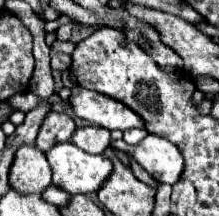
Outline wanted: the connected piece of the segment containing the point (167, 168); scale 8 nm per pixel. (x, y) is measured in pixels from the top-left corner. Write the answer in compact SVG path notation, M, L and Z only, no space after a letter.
M147 135L141 143L129 145L123 139L111 140L111 146L129 153L153 179L173 185L181 177L183 159L179 149L157 135Z

